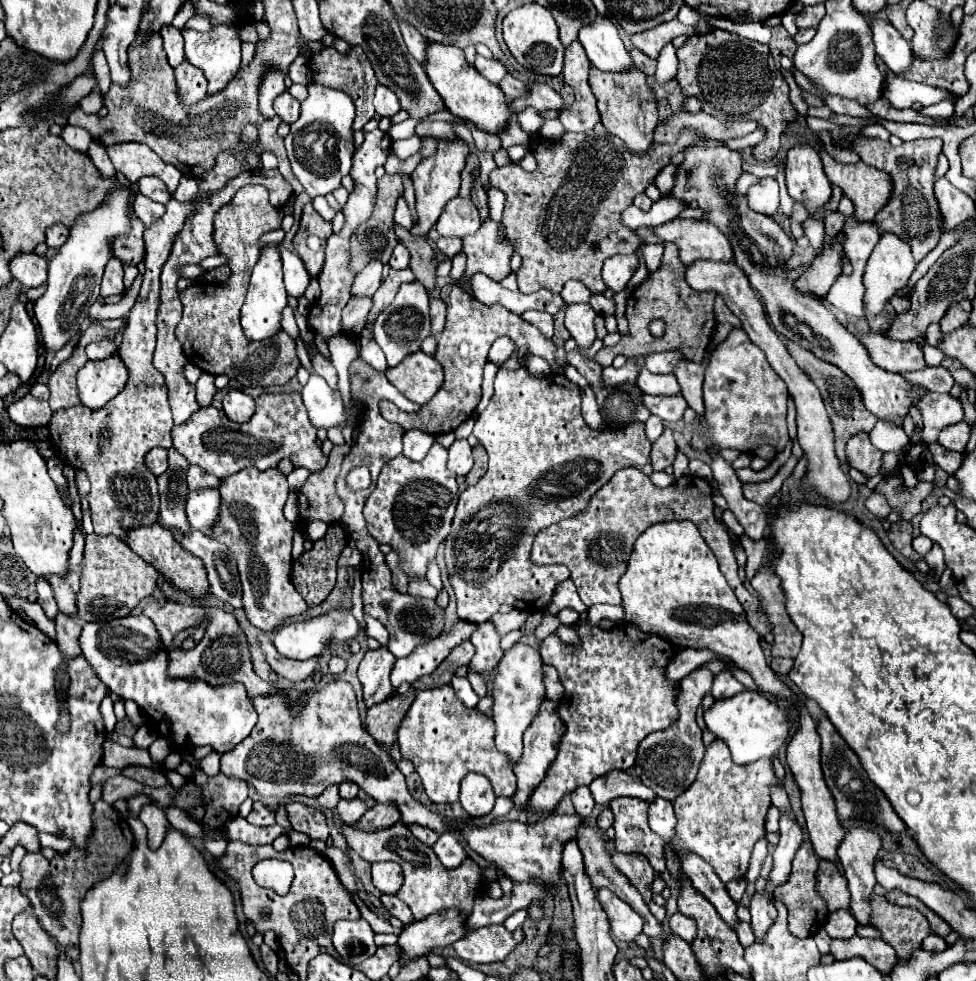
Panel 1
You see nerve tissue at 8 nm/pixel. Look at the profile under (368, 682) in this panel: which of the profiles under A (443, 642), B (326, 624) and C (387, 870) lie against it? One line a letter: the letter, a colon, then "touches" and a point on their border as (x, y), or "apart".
A: touches (389, 675)
B: apart
C: apart

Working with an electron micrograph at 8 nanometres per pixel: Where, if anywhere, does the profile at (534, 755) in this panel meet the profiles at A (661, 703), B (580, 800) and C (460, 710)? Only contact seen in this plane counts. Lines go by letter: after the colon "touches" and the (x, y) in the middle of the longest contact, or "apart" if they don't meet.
A: touches (557, 752)
B: apart
C: touches (515, 782)

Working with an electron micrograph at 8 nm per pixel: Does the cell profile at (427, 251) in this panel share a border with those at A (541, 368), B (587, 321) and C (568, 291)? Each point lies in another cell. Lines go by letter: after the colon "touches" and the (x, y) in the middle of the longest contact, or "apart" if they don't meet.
A: apart
B: apart
C: apart

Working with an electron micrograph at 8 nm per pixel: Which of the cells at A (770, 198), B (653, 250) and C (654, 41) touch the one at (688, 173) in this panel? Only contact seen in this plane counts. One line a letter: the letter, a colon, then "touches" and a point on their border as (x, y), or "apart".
A: touches (754, 210)
B: apart
C: apart

